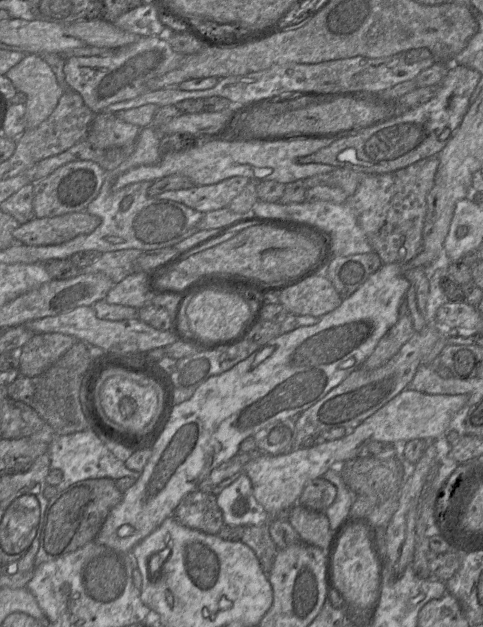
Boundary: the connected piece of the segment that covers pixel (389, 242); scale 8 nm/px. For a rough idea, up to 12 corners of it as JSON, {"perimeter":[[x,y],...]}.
{"perimeter":[[430,156],[365,174],[347,201],[383,264],[422,250]]}

